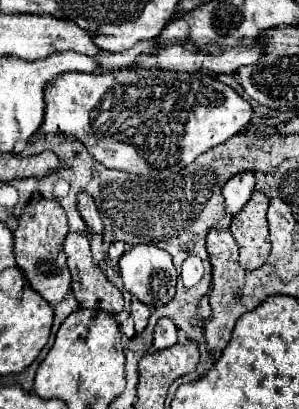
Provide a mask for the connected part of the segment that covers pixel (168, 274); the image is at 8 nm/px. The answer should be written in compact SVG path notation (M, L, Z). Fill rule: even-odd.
M134 245L130 251L126 251L120 259L120 275L124 281L124 289L148 307L162 307L174 297L176 269L170 255L154 245Z

